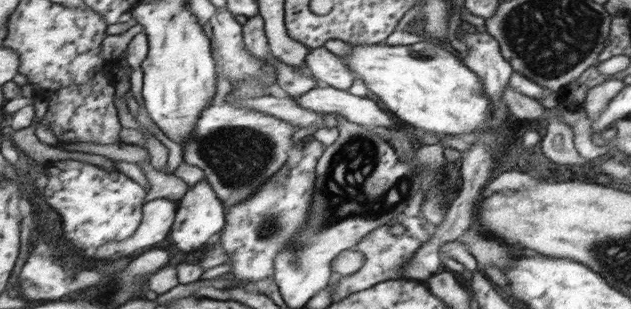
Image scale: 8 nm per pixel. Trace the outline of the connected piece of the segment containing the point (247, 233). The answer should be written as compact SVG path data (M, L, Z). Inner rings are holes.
M313 137L307 138L303 145L303 159L297 166L283 167L283 170L273 179L269 179L247 201L226 208L227 225L214 243L219 249L225 249L229 255L227 263L231 264L231 269L225 275L229 280L227 288L235 287L241 281L254 287L264 279L273 279L275 255L293 239L293 235L297 234L307 219L307 209L311 203L313 183L317 175L315 171L325 150L326 146L322 142Z

